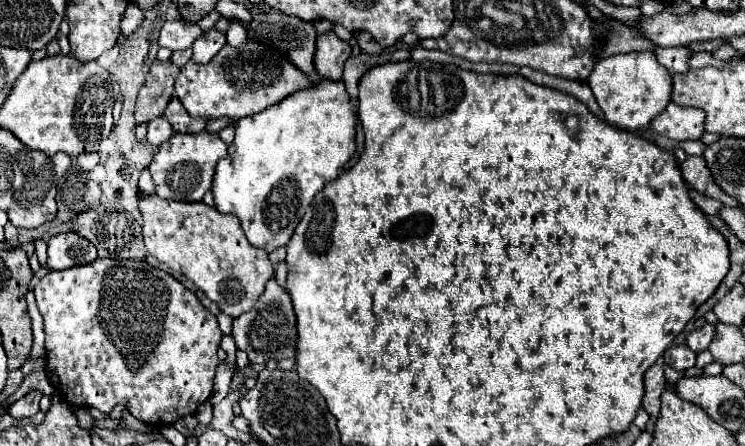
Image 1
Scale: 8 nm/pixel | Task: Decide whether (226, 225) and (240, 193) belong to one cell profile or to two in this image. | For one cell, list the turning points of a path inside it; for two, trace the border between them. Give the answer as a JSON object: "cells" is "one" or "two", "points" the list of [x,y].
{"cells":"two","points":[[214,207],[220,213],[236,216],[248,241],[254,247],[264,249],[269,254]]}

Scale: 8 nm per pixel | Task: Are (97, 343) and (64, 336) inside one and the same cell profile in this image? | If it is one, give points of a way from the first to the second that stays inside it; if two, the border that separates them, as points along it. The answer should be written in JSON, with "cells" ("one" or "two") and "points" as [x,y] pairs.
{"cells":"one","points":[[91,337],[66,341]]}

